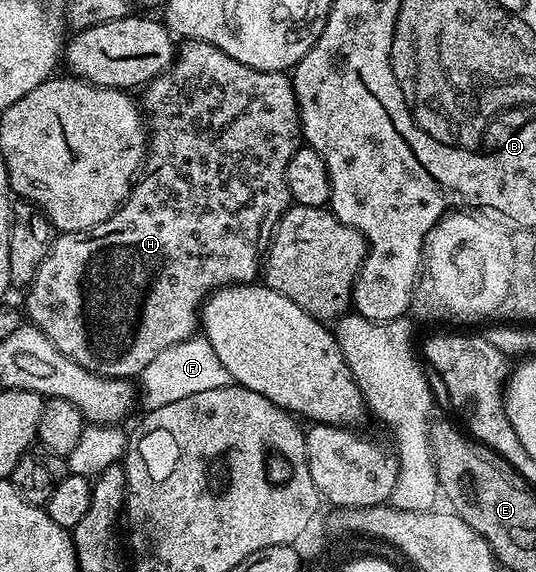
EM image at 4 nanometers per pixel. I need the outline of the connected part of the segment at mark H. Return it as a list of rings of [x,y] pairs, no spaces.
[[[185,40],[184,45],[175,50],[174,60],[168,68],[161,71],[154,80],[143,86],[142,113],[146,118],[148,148],[144,155],[143,166],[133,184],[132,192],[124,204],[116,210],[110,219],[98,223],[81,233],[60,233],[52,242],[52,248],[44,256],[31,285],[27,286],[24,297],[23,312],[27,320],[37,329],[44,332],[74,363],[78,363],[91,373],[103,377],[139,378],[140,373],[154,359],[154,355],[166,351],[166,347],[174,347],[174,343],[182,343],[197,332],[200,324],[200,307],[208,294],[224,285],[242,285],[257,280],[262,269],[262,241],[260,236],[264,229],[271,230],[279,223],[290,204],[286,187],[286,163],[294,155],[301,144],[300,112],[296,106],[296,96],[292,90],[292,79],[287,72],[271,73],[258,71],[254,67],[246,67],[246,63],[238,63],[238,59],[230,59],[226,51],[214,47],[205,41]]]

